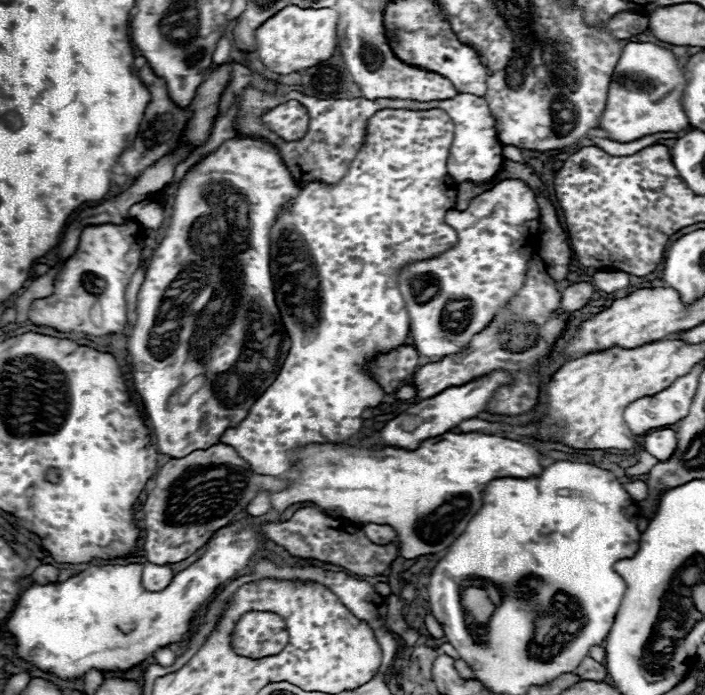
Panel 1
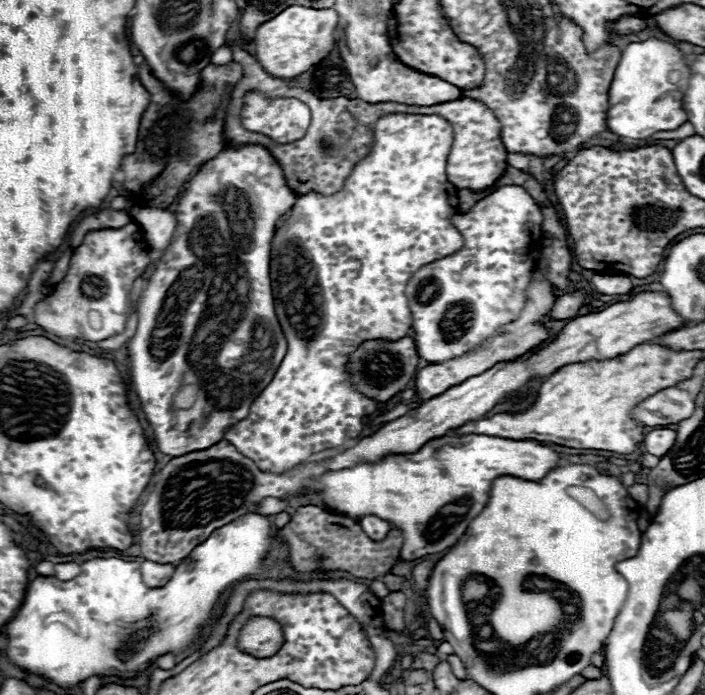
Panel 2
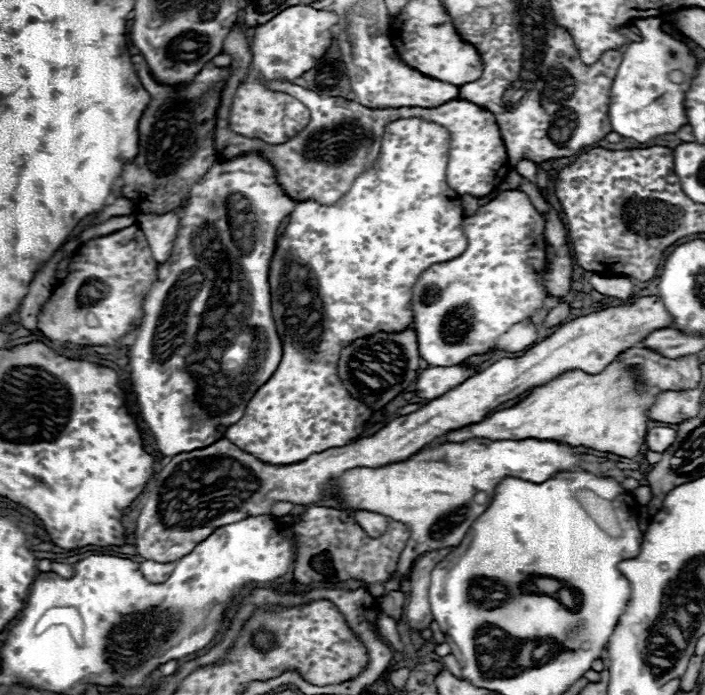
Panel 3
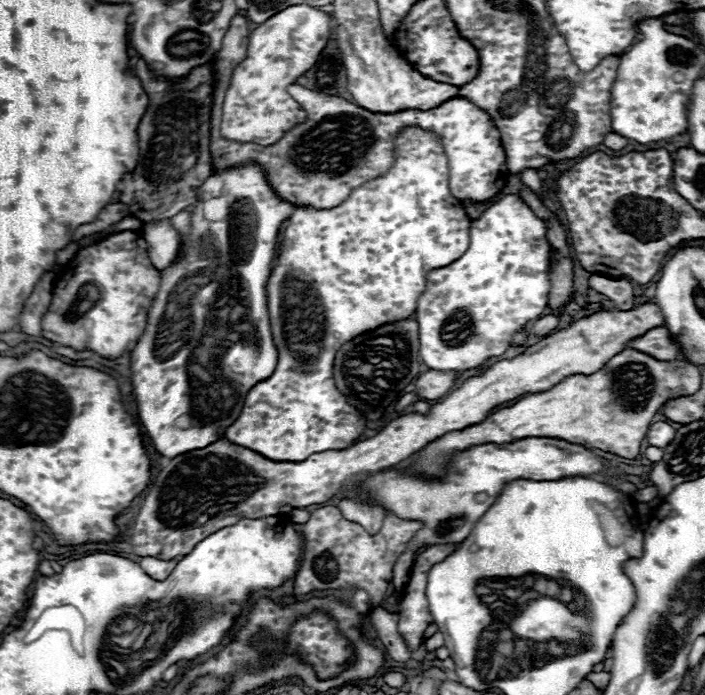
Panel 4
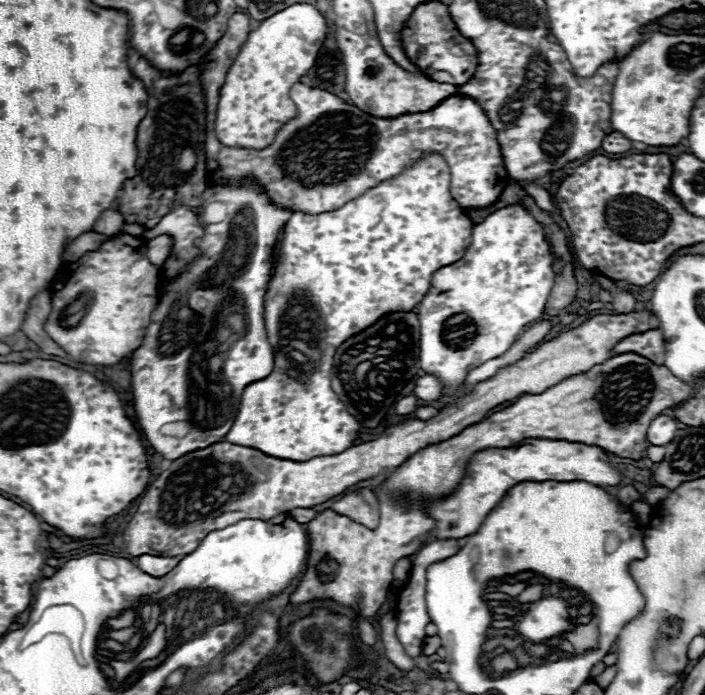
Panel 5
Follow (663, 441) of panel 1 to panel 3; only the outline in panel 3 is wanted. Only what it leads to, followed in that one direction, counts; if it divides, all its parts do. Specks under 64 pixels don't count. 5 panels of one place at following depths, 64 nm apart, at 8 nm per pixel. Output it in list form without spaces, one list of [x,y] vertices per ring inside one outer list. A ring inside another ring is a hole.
[[[656,426],[656,428],[650,428],[648,434],[646,434],[646,446],[650,450],[656,450],[656,452],[664,452],[676,438],[676,432],[670,428],[670,426]]]

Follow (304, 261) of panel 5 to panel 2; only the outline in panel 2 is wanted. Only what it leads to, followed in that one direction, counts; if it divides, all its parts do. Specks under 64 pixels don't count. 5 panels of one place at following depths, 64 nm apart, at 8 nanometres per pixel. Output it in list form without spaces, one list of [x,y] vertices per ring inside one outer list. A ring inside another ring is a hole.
[[[390,114],[390,116],[384,116],[384,118],[378,120],[374,136],[376,136],[374,152],[360,160],[360,164],[354,168],[354,172],[346,180],[342,192],[338,192],[334,196],[320,196],[316,192],[300,196],[296,200],[294,208],[290,210],[288,220],[274,234],[274,240],[272,240],[272,262],[270,262],[270,280],[272,280],[272,292],[274,292],[274,310],[276,310],[278,322],[282,326],[282,332],[286,336],[288,350],[286,350],[286,356],[282,360],[282,364],[278,366],[278,370],[274,374],[274,380],[260,392],[260,396],[250,406],[250,412],[248,412],[246,420],[240,420],[238,424],[234,424],[224,434],[224,440],[234,444],[238,452],[242,452],[250,460],[254,460],[258,464],[258,468],[262,468],[262,470],[270,470],[270,472],[290,470],[292,466],[296,466],[300,462],[306,462],[316,452],[342,446],[346,438],[360,436],[360,432],[362,432],[362,418],[376,410],[376,402],[366,398],[366,396],[362,396],[360,392],[356,392],[352,388],[350,376],[348,376],[348,372],[344,368],[346,360],[348,360],[348,354],[352,350],[356,350],[356,346],[360,342],[364,342],[364,340],[374,340],[374,338],[398,340],[398,338],[406,336],[410,332],[410,326],[412,326],[412,314],[410,314],[410,308],[408,308],[408,298],[404,294],[408,280],[414,276],[414,272],[418,272],[418,268],[458,252],[462,248],[462,244],[464,244],[462,234],[458,232],[458,228],[454,228],[454,224],[450,220],[454,214],[458,214],[458,190],[446,178],[446,160],[448,160],[450,146],[452,146],[452,126],[444,118],[440,118],[440,116]]]

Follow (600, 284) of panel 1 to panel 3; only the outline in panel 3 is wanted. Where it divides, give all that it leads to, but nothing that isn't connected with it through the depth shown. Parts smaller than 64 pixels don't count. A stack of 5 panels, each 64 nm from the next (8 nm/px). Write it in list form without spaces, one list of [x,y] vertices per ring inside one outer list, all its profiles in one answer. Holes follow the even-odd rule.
[[[594,274],[590,278],[590,284],[596,292],[610,296],[610,298],[618,298],[622,304],[628,304],[632,294],[634,294],[634,286],[630,282],[630,278],[620,276],[620,278],[606,278],[606,276],[598,276]]]

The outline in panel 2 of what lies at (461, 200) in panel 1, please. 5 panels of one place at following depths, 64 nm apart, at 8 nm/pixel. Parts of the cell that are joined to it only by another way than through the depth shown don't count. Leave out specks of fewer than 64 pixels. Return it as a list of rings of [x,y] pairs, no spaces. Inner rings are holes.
[[[460,190],[458,192],[458,200],[460,200],[460,212],[468,212],[480,198],[484,196],[484,192],[472,192],[472,190]]]

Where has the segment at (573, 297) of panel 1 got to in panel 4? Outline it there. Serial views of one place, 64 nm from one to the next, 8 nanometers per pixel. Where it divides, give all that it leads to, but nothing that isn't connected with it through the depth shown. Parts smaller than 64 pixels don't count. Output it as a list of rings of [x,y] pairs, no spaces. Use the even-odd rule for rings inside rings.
[[[548,314],[548,316],[536,320],[536,322],[530,326],[530,336],[544,338],[544,336],[548,336],[548,334],[558,326],[558,322],[560,322],[560,318],[558,318],[556,314]]]

